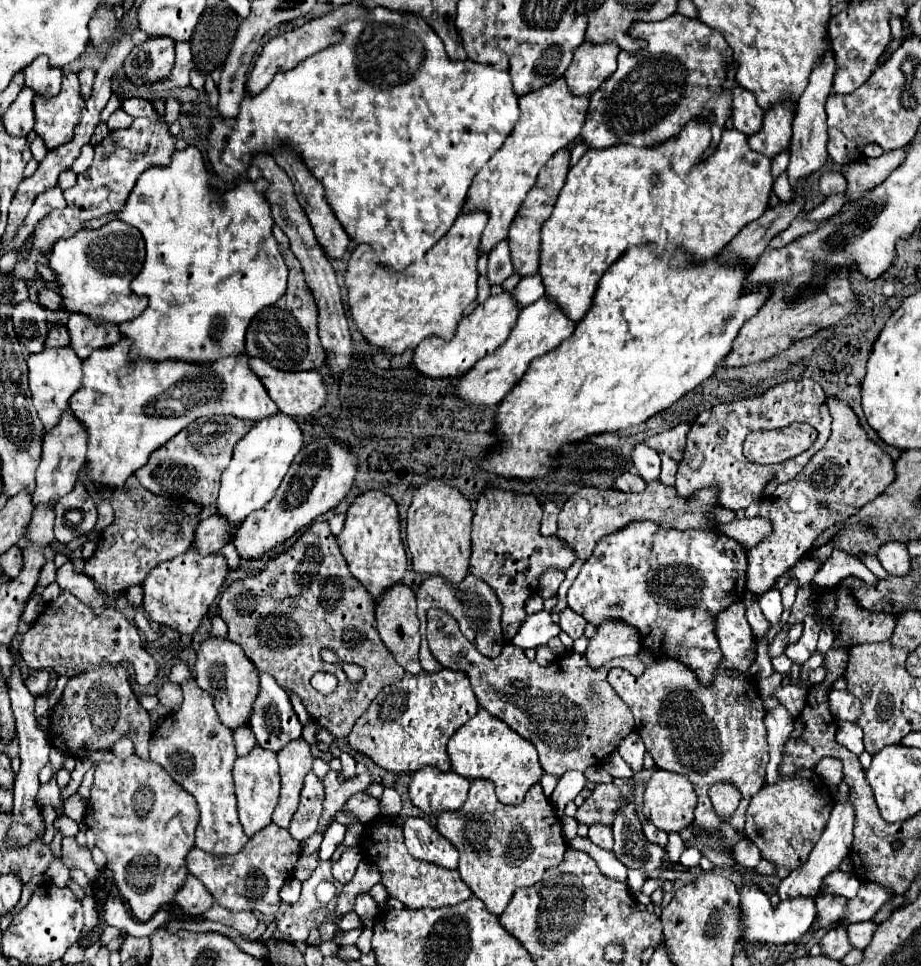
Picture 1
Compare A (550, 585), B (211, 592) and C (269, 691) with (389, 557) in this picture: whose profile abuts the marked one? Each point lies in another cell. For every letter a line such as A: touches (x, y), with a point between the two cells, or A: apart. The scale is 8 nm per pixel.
A: apart
B: apart
C: apart

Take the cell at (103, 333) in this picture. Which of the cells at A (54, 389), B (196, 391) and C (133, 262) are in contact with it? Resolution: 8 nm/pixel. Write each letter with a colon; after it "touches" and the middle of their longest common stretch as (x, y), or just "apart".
A: touches (75, 352)
B: touches (102, 346)
C: touches (92, 319)

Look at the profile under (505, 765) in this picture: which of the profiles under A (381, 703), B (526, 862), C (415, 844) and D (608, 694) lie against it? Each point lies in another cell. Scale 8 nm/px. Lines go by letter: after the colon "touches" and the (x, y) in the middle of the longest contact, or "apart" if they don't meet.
A: touches (453, 734)
B: touches (496, 793)
C: apart
D: touches (516, 732)

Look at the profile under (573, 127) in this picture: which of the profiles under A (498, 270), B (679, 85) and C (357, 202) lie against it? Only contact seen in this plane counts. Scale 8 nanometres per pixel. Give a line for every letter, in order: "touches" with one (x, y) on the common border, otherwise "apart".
A: touches (496, 244)
B: touches (586, 115)
C: touches (494, 153)

